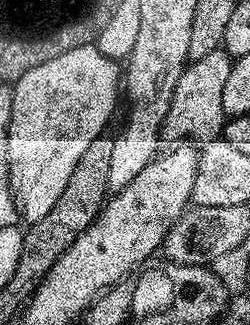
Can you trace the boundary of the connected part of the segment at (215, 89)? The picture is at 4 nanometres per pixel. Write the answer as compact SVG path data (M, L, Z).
M223 48L215 49L205 58L191 61L185 66L175 84L170 107L163 121L161 136L170 143L215 140L222 132L226 114L222 107L222 92L230 77L233 60Z

